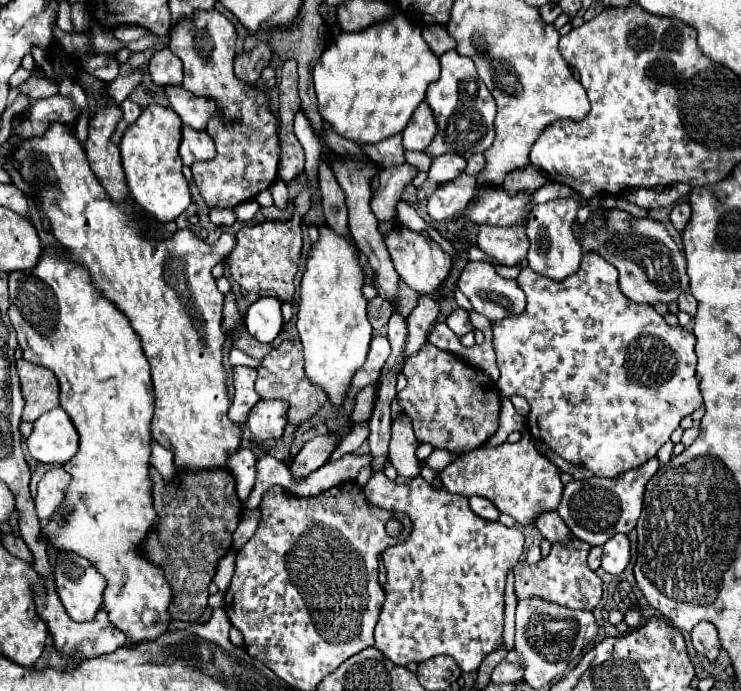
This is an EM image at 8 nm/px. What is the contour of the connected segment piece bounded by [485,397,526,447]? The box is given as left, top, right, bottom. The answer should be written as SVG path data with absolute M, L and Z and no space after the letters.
M502 397L500 405L502 405L500 425L498 425L496 433L487 441L485 446L494 447L505 442L512 431L520 431L520 433L526 431L526 419L516 413L516 409L510 403L510 399Z

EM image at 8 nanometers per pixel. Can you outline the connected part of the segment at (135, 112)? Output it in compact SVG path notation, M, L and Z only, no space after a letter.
M126 99L126 101L120 105L120 111L122 111L122 119L120 119L120 123L118 123L118 127L116 127L114 135L112 135L112 143L116 143L116 145L120 143L124 129L126 129L128 125L132 125L132 123L140 117L140 113L142 113L142 109L140 109L134 101L130 101L130 99Z

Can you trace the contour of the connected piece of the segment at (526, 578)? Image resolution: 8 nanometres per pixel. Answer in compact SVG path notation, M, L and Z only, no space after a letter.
M572 537L566 543L552 543L552 549L548 557L540 559L538 563L530 565L526 561L520 561L514 567L514 591L518 599L532 599L540 597L552 603L558 603L568 609L588 609L592 611L600 599L602 599L602 579L588 567L588 553L590 545Z

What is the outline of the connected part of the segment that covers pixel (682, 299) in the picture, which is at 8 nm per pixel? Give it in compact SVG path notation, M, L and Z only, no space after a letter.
M686 291L686 293L682 293L682 295L678 297L678 307L680 307L682 311L686 311L688 315L694 315L694 313L696 313L696 299L692 297L690 291Z

